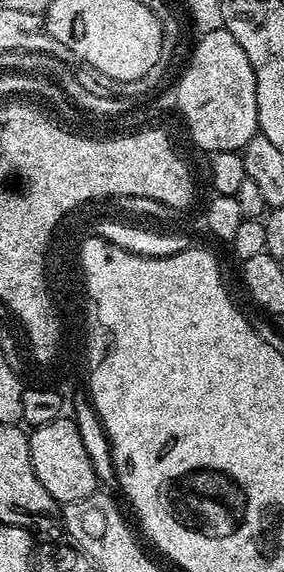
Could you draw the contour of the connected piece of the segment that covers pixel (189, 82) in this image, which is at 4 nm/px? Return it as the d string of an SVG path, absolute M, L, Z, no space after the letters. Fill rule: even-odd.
M224 30L211 34L197 48L194 65L182 81L182 109L190 119L194 137L212 149L233 148L241 145L254 130L256 111L256 75L244 47L236 43L234 36Z

